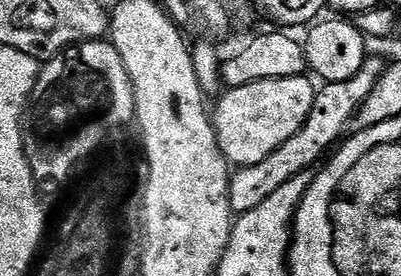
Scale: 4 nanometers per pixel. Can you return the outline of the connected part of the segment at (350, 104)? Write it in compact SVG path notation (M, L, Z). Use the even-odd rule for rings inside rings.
M370 57L360 69L360 73L356 73L356 77L348 77L348 81L322 83L317 88L314 97L314 108L299 131L288 141L284 141L284 145L280 145L280 149L276 149L276 153L268 153L268 157L264 157L264 161L260 161L260 165L240 167L231 174L231 212L235 216L240 216L256 209L256 205L268 201L268 197L272 197L272 193L276 193L276 189L280 189L280 185L284 185L284 181L292 181L292 177L296 177L301 171L317 168L323 162L327 152L347 134L348 128L354 122L354 115L358 112L358 108L364 105L368 93L372 93L372 89L380 81L383 70L384 63Z

